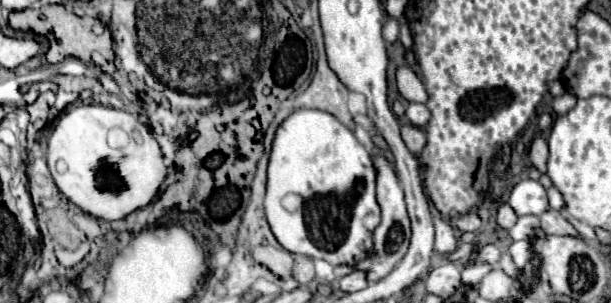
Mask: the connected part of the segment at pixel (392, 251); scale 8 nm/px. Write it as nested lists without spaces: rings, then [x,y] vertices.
[[[371,146],[371,160],[373,160],[373,166],[377,170],[377,202],[381,206],[381,222],[373,234],[373,244],[375,244],[373,248],[377,252],[377,258],[375,260],[363,260],[355,268],[369,270],[369,280],[373,282],[373,280],[379,280],[385,274],[389,274],[393,270],[393,266],[405,256],[405,252],[409,248],[409,240],[411,240],[411,220],[409,220],[407,206],[405,206],[405,194],[403,194],[403,188],[397,180],[393,164],[387,160],[385,152],[377,146]]]

